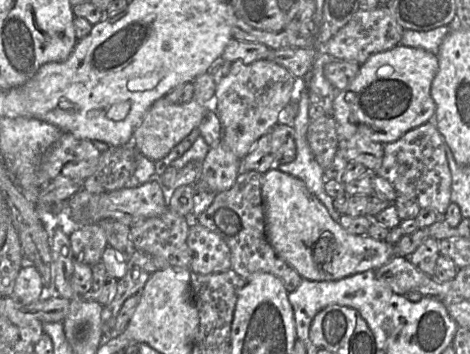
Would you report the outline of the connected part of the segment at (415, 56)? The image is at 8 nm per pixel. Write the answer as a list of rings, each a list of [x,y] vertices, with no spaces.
[[[396,45],[372,54],[355,78],[333,100],[333,117],[339,140],[363,138],[387,144],[427,123],[435,115],[431,85],[439,69],[438,56],[421,48]]]

